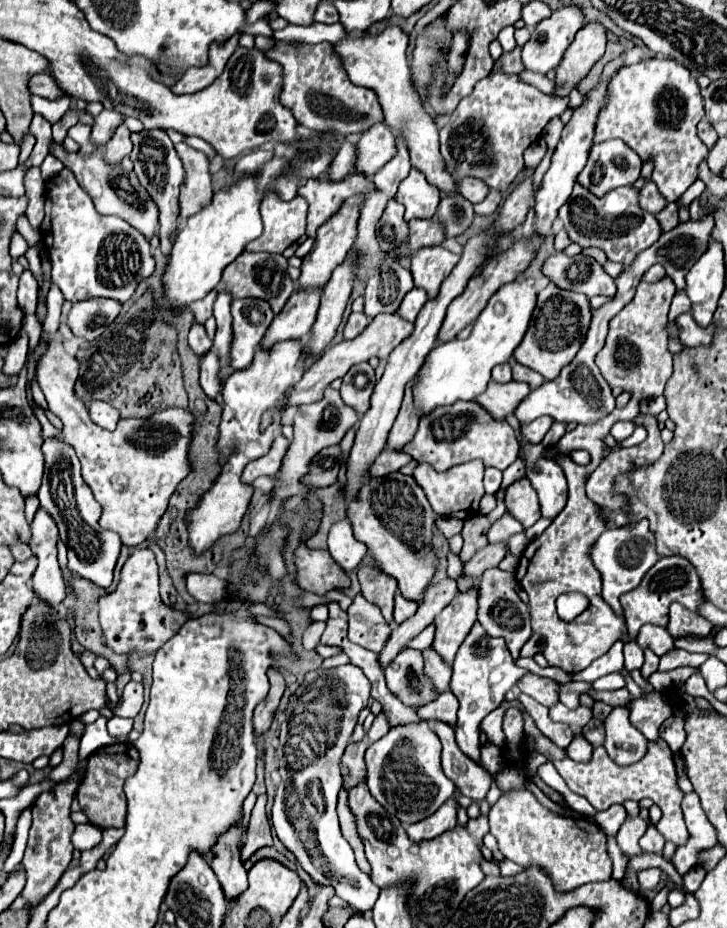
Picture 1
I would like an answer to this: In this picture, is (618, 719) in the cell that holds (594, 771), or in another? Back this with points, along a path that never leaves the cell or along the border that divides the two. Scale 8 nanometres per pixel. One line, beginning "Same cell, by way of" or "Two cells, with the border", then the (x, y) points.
Two cells, with the border (603, 745), (607, 749), (609, 758), (614, 763), (617, 763), (618, 766), (630, 766), (641, 760), (645, 755), (648, 741)

